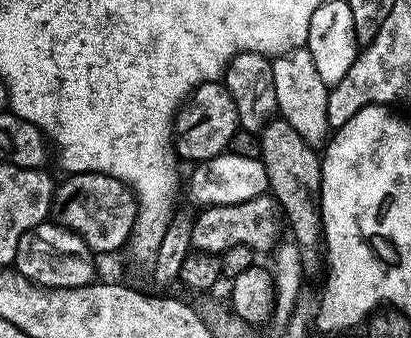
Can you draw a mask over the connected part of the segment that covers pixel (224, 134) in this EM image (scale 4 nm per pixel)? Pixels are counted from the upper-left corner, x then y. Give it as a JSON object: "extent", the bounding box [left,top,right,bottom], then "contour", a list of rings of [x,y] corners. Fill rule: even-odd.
{"extent":[174,81,242,161],"contour":[[[213,81],[211,83],[199,83],[192,89],[191,95],[186,100],[186,105],[181,106],[174,116],[174,150],[181,160],[192,159],[191,161],[210,160],[215,155],[221,155],[228,151],[230,137],[238,130],[236,123],[242,119],[241,112],[237,111],[236,103],[232,94],[223,82]]]}

